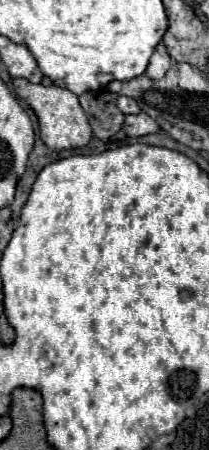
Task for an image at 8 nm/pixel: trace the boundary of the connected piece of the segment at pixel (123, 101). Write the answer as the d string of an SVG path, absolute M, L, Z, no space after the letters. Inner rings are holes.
M119 96L117 98L117 106L119 106L119 110L123 114L139 114L141 112L137 100L135 98L129 98L129 96Z

